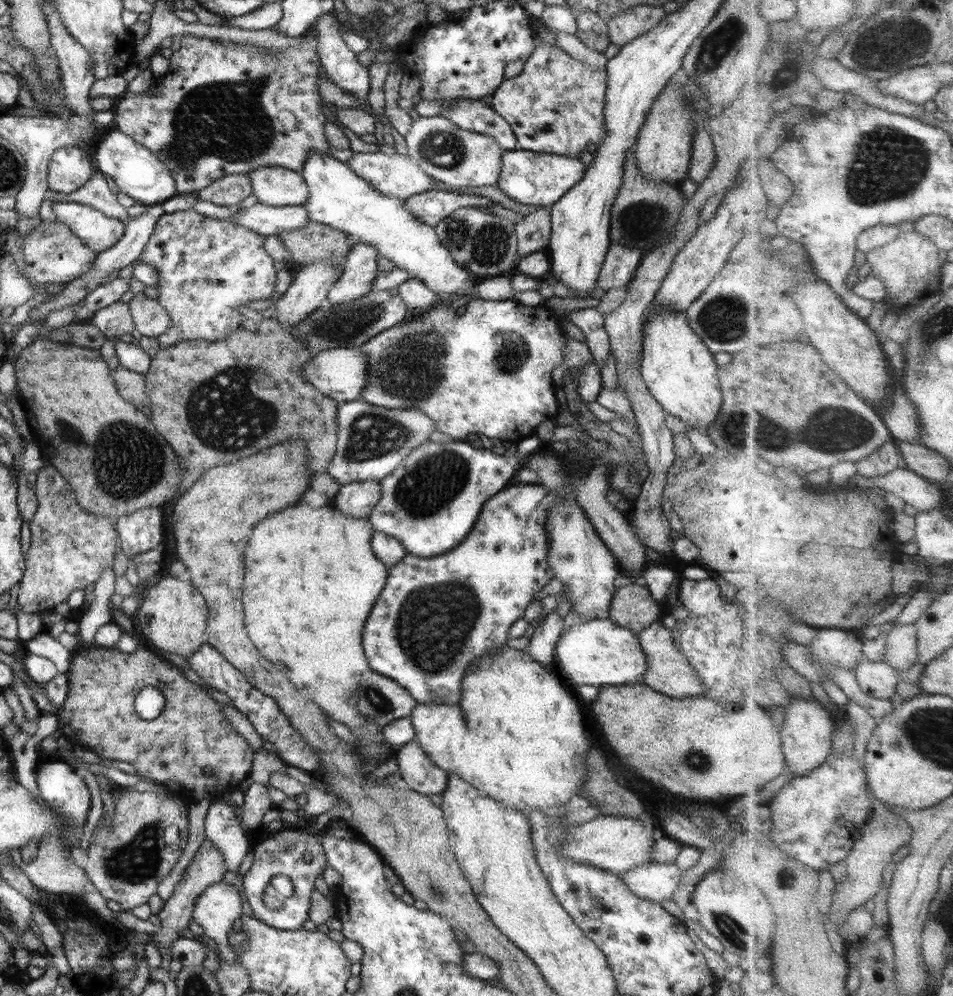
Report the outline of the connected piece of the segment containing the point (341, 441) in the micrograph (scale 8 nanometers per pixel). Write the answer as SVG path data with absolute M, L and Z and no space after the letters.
M362 398L355 402L338 403L338 435L335 458L322 472L332 476L341 486L356 481L380 481L392 475L412 450L429 442L436 424L422 410L388 410L372 406Z

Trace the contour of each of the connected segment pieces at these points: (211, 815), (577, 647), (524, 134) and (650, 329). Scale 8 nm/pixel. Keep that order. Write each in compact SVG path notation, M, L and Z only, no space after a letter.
M214 801L205 816L205 838L211 840L222 852L228 871L236 871L242 859L254 844L240 825L230 807L224 801Z
M606 615L588 619L565 630L556 643L555 670L566 684L574 686L618 686L642 683L647 658L636 633L612 622Z
M543 43L535 46L534 53L528 57L520 74L503 79L500 86L489 96L489 105L509 122L517 140L516 149L578 157L588 148L588 142L597 146L605 135L603 106L606 89L605 69L594 69L572 58L564 52L561 45Z
M662 307L650 313L645 319L643 316L643 337L641 338L641 379L645 382L652 397L662 406L667 414L678 417L678 420L686 422L692 430L708 430L712 426L716 416L722 410L722 392L718 369L722 360L718 360L702 339L690 328L684 311L673 311L668 307Z

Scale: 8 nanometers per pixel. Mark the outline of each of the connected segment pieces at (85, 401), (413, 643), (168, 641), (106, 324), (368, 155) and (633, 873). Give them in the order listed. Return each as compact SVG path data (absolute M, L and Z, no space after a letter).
M38 338L32 344L25 346L20 352L18 358L14 361L15 377L17 378L17 390L24 398L26 406L32 411L36 418L36 428L34 428L34 443L40 448L42 458L45 463L56 468L60 475L64 477L71 486L71 489L77 496L78 504L92 514L108 517L116 523L118 517L125 514L135 513L137 510L148 507L160 507L166 501L170 500L179 491L179 482L182 479L182 467L180 459L173 453L172 447L166 443L164 437L158 433L153 422L149 417L140 413L130 402L127 402L119 394L114 377L112 376L110 366L102 359L99 349L82 348L72 344L62 344L61 342L52 342L46 338Z
M522 483L517 486L504 487L498 494L489 498L480 510L480 514L474 523L472 531L462 543L444 554L435 557L422 558L415 554L407 553L401 561L394 566L387 567L388 578L385 587L380 593L380 598L376 600L370 616L364 624L362 632L362 646L369 662L369 669L386 676L396 683L403 686L418 703L422 704L445 704L457 705L461 697L461 682L466 674L467 666L479 656L486 653L492 653L494 649L507 644L511 636L508 634L510 626L519 618L523 618L524 610L534 601L535 594L541 591L541 588L553 579L553 572L549 569L547 563L547 554L549 551L548 534L546 534L545 524L549 517L549 510L557 504L557 494L548 490L544 485L537 483Z
M169 573L158 583L144 588L138 607L138 624L149 645L186 659L206 643L208 613L206 599L193 583L185 576L175 578Z
M116 301L106 308L102 308L91 316L90 324L93 324L108 339L118 339L123 334L134 332L135 324L129 311L129 303Z
M382 151L377 152L353 152L352 157L346 162L360 178L369 182L374 189L388 198L396 198L400 201L406 201L412 196L422 194L427 190L446 189L448 191L461 192L460 188L450 187L443 182L433 180L428 176L411 157L394 152L386 154Z
M646 863L642 866L629 870L628 873L623 873L619 876L620 882L624 882L624 886L636 894L636 897L646 901L656 902L662 905L664 901L670 901L674 896L674 893L680 888L680 881L682 875L685 875L685 871L676 866L676 863Z

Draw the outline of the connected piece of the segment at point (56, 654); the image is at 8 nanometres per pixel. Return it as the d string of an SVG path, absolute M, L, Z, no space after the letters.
M48 631L23 642L23 646L28 653L51 660L56 665L58 673L64 674L70 669L74 651L66 649L60 641L50 636Z

